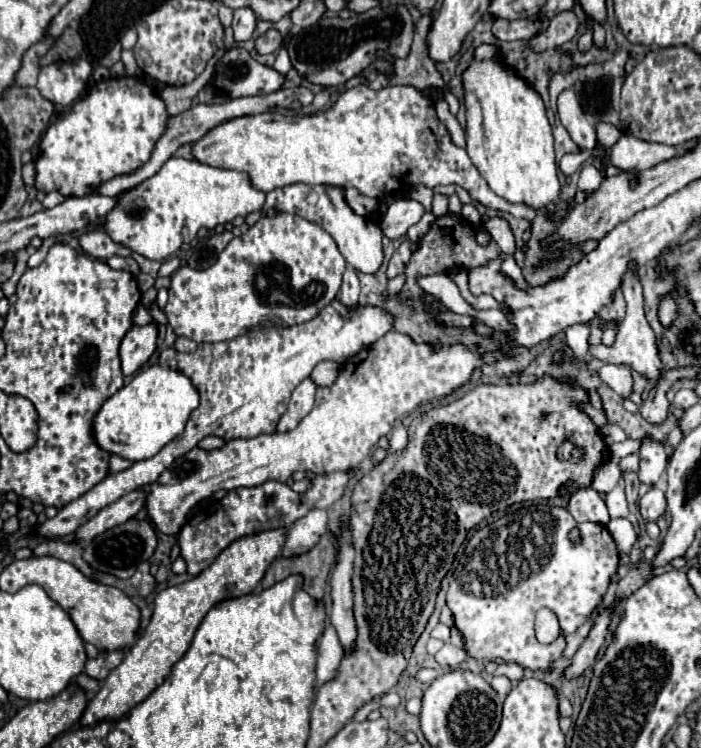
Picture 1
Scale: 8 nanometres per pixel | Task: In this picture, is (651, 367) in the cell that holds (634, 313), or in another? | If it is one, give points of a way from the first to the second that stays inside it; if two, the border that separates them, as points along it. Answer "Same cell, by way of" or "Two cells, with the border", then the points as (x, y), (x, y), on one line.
Same cell, by way of (639, 352)

